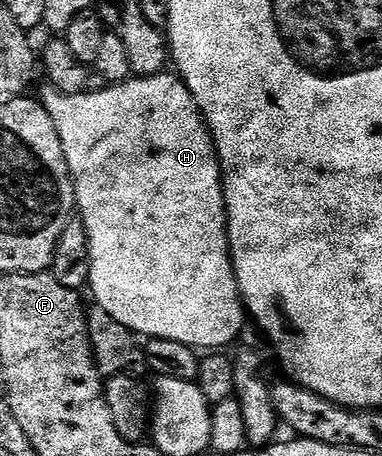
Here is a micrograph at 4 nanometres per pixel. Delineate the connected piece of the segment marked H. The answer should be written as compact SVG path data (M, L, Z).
M175 73L132 77L126 83L91 89L81 95L63 95L50 85L44 88L41 102L61 137L65 161L75 183L77 215L87 230L87 277L89 291L95 294L94 302L101 309L105 309L114 321L119 321L136 336L145 335L148 340L168 339L181 342L192 349L227 349L243 331L245 308L243 296L240 295L235 280L235 266L231 264L231 248L227 245L227 206L223 200L223 169L219 162L219 154L215 151L215 141L207 130L207 123L193 93L189 93L182 78Z

